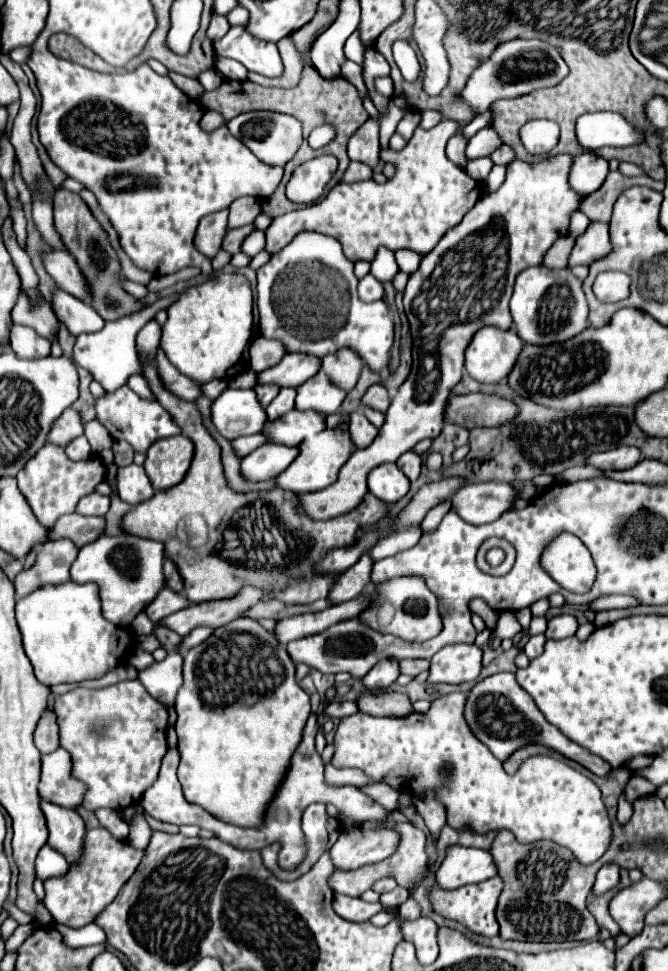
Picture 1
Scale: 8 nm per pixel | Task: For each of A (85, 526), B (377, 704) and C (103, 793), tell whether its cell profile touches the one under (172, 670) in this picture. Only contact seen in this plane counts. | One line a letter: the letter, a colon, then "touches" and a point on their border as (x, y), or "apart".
A: apart
B: apart
C: touches (150, 693)

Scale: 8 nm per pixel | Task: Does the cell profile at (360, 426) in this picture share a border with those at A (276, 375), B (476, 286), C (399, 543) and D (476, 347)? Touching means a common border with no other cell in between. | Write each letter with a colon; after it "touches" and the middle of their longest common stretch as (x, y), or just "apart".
A: apart
B: touches (370, 444)
C: apart
D: apart

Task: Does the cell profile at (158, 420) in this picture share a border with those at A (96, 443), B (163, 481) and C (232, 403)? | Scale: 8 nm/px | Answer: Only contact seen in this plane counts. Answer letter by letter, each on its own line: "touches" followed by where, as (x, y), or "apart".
A: touches (105, 428)
B: touches (160, 439)
C: apart

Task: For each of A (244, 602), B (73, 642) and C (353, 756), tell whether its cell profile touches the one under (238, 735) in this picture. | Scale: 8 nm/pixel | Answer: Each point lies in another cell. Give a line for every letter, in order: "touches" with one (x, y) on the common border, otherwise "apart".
A: touches (227, 623)
B: apart
C: apart

